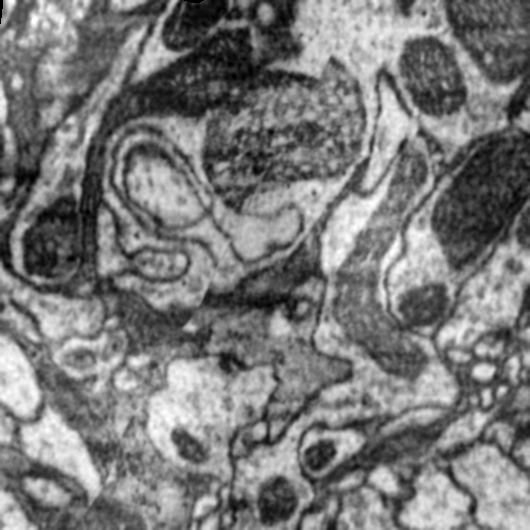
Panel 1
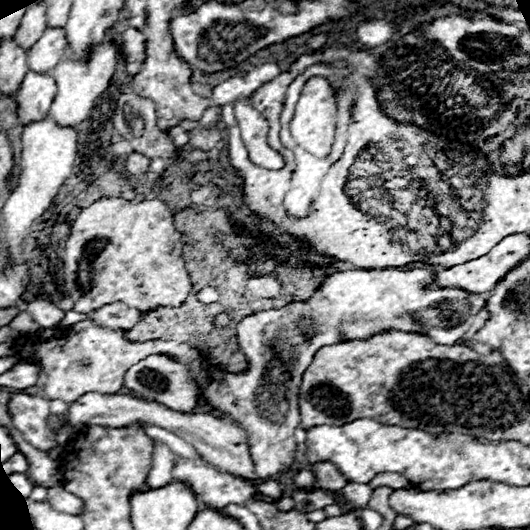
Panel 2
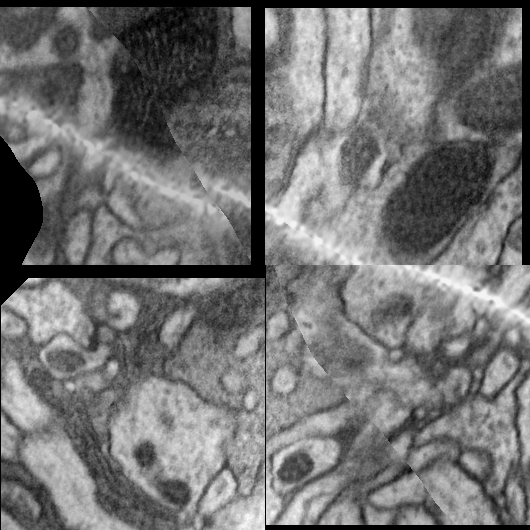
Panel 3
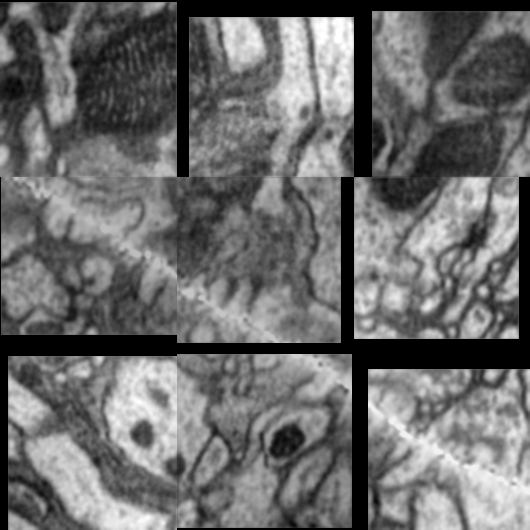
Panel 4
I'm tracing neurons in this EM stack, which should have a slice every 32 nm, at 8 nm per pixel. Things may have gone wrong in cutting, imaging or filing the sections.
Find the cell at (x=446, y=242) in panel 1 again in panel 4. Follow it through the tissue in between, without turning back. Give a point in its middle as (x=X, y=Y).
(x=367, y=199)

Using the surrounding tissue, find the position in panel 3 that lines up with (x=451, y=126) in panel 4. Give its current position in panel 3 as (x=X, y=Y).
(x=447, y=145)

